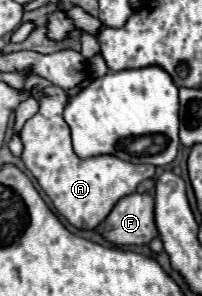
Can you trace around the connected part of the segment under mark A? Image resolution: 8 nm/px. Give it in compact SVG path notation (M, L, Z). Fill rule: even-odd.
M46 88L44 90L44 98L40 100L40 110L24 124L24 128L20 130L20 138L24 144L24 152L22 152L22 160L26 164L26 168L32 172L32 176L38 180L40 188L48 194L48 198L52 200L54 208L76 228L82 230L96 230L96 226L100 222L106 220L106 216L110 214L110 210L116 206L116 202L132 192L136 192L136 186L146 180L146 178L154 178L156 174L156 166L152 164L132 164L132 162L124 162L116 156L96 156L96 158L86 158L80 160L74 150L72 150L72 140L70 140L70 132L68 132L68 124L62 118L62 110L68 102L68 94L58 88Z

